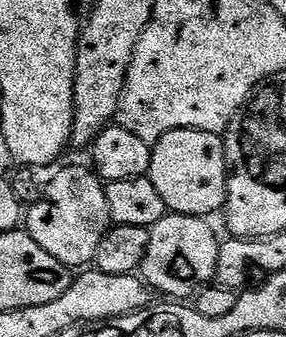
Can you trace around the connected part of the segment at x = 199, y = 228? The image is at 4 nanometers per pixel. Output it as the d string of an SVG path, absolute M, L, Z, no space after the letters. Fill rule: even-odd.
M167 214L154 224L148 238L148 254L144 254L140 269L141 279L146 281L147 288L182 302L214 280L220 236L210 229L210 223L209 219L200 216Z

